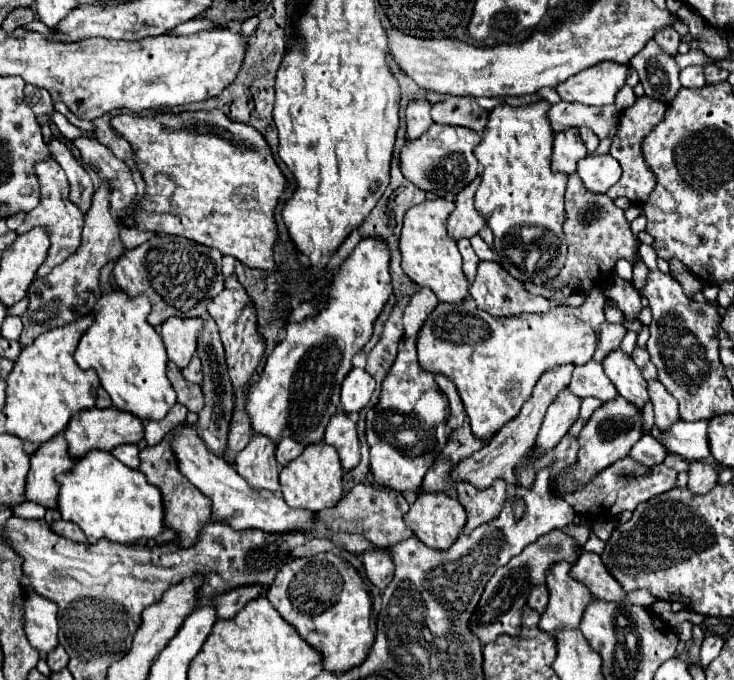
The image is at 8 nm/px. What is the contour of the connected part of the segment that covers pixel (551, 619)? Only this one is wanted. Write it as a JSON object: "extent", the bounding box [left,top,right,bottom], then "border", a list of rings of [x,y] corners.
{"extent":[539,561,593,635],"border":[[[561,561],[561,563],[555,563],[547,575],[545,585],[549,589],[549,603],[541,613],[539,627],[551,635],[557,627],[563,627],[563,625],[579,627],[581,615],[589,605],[589,601],[593,599],[589,589],[569,575],[569,569],[571,569],[571,563]]]}

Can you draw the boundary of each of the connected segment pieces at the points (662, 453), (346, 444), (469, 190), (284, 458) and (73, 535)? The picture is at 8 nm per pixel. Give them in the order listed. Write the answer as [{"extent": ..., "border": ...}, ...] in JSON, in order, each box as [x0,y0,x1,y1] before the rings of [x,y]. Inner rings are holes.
[{"extent":[629,433,667,467],"border":[[[645,433],[645,435],[633,445],[629,457],[633,457],[635,461],[639,461],[639,463],[643,463],[643,465],[647,465],[647,467],[655,467],[655,465],[659,465],[659,463],[665,461],[667,451],[661,447],[661,443],[659,443],[655,437],[651,437],[649,433]]]},{"extent":[325,413,359,469],"border":[[[339,413],[331,419],[327,431],[325,431],[325,443],[333,445],[341,457],[341,465],[345,469],[357,467],[359,463],[359,439],[357,439],[357,427],[355,423],[345,415]]]},{"extent":[447,177,485,239],"border":[[[479,177],[473,179],[473,183],[469,183],[469,187],[465,187],[465,191],[461,191],[461,195],[455,197],[455,211],[447,219],[447,231],[453,239],[473,237],[485,225],[485,219],[475,211],[473,205],[473,195],[477,187],[479,187]]]},{"extent":[275,437,303,467],"border":[[[285,437],[285,439],[277,445],[277,451],[275,451],[275,457],[277,457],[279,467],[285,467],[289,461],[293,461],[295,457],[299,457],[301,451],[303,451],[303,447],[301,447],[297,441]]]},{"extent":[51,519,85,543],"border":[[[57,519],[51,523],[51,531],[65,537],[65,539],[71,539],[71,541],[77,541],[77,543],[85,543],[85,533],[75,525],[75,523],[69,523],[69,521],[63,521],[63,519]]]}]

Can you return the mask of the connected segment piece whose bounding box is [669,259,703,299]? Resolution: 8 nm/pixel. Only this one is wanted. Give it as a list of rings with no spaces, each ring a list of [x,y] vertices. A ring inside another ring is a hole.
[[[671,259],[671,261],[669,261],[669,273],[671,273],[671,277],[675,277],[675,281],[683,287],[683,293],[685,293],[689,299],[693,299],[693,295],[695,295],[697,291],[701,291],[701,287],[703,287],[703,283],[689,271],[689,267],[677,263],[677,259]]]

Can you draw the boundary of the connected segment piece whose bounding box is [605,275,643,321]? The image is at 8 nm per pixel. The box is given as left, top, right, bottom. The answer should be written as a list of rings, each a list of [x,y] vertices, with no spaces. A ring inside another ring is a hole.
[[[617,275],[611,277],[611,281],[605,289],[605,295],[617,303],[617,307],[623,311],[625,319],[629,319],[629,321],[635,321],[635,317],[639,315],[639,311],[643,307],[641,295],[633,287],[633,281],[623,281]]]

